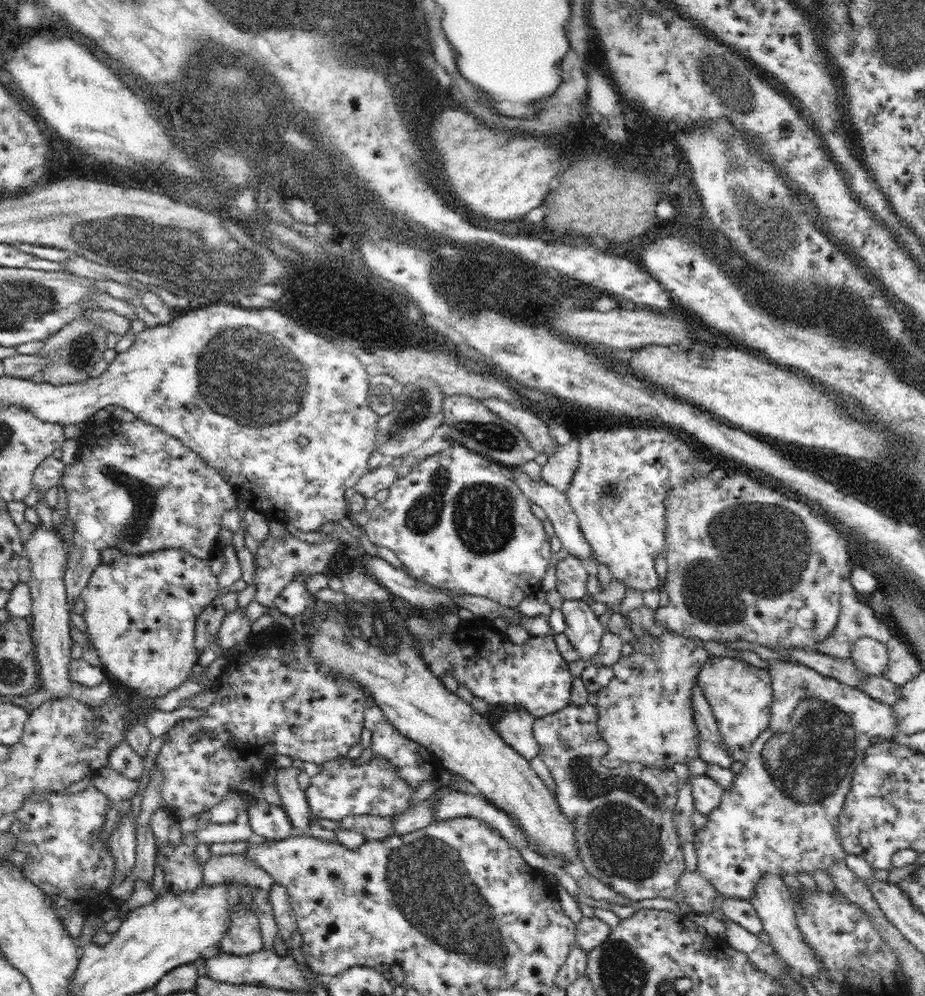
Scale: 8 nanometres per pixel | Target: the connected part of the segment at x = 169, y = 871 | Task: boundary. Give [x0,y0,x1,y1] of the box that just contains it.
[154,831,205,896]

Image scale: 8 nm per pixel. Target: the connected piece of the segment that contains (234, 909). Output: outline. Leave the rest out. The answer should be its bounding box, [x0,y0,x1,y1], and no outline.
[219,897,263,954]

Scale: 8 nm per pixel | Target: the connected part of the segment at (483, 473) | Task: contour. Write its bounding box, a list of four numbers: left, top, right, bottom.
[364,443,552,609]

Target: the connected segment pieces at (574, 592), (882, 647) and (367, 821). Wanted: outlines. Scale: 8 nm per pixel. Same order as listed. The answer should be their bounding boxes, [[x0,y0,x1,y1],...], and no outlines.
[[557,555,589,600],[852,637,889,676],[335,814,396,841]]

